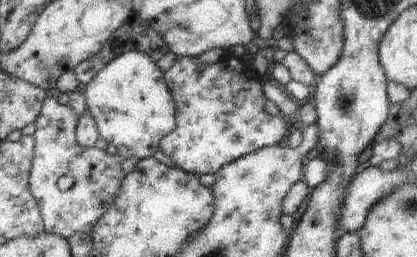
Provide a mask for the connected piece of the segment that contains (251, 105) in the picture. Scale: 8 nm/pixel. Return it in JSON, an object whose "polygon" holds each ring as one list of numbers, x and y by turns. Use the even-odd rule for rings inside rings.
{"polygon":[[177,57,176,64,165,72,166,82,173,91,177,104,177,127,166,135,159,149,173,163,196,175,216,174,227,164,240,160,243,156,264,147,272,147,288,134,288,124,283,116,274,116,266,112,266,97,262,79,252,66,248,66,243,57,222,60,215,64,204,64,196,57]]}

